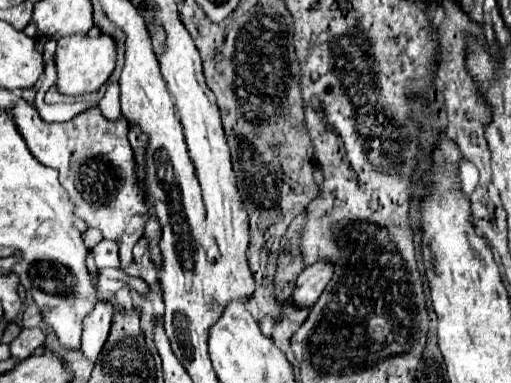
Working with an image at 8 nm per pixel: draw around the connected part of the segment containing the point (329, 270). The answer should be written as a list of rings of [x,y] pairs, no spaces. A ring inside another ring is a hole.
[[[324,260],[308,266],[298,276],[298,282],[294,288],[294,302],[298,306],[312,306],[320,298],[320,294],[328,286],[328,282],[332,280],[332,274],[334,274],[332,264],[328,264]]]

